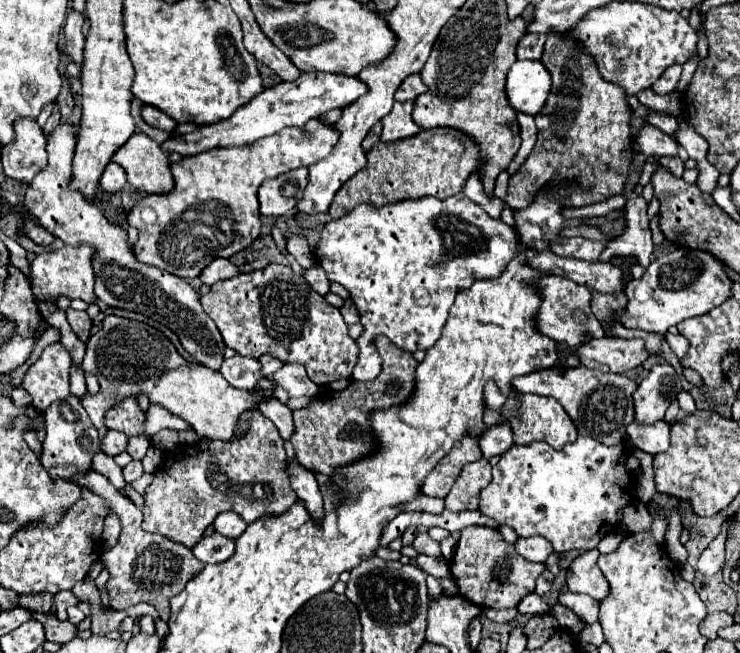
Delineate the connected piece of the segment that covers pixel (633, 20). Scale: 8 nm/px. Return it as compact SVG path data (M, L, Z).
M612 2L610 6L592 10L570 30L570 34L586 44L586 50L598 62L600 74L622 86L628 94L638 94L650 88L670 64L684 64L696 52L698 42L696 30L678 12L640 2Z

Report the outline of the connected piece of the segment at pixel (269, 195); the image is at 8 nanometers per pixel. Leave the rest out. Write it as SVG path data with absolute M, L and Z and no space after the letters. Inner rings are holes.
M298 168L262 182L258 190L262 216L286 216L302 200L308 184L308 168Z

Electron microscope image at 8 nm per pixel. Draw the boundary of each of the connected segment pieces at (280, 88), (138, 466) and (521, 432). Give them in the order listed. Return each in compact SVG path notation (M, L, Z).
M302 72L294 82L280 82L272 88L266 88L262 94L256 94L250 104L236 110L226 122L216 122L210 126L200 126L196 132L184 134L182 138L168 138L162 148L166 152L180 152L182 156L192 156L198 152L206 152L218 146L242 146L256 142L260 138L272 136L288 126L304 126L310 118L318 118L334 108L344 108L364 96L370 88L358 76L344 74L322 74L322 72Z
M132 460L128 466L124 466L124 478L126 478L126 482L134 482L142 474L144 474L144 470L142 470L142 462L140 460Z
M522 394L522 404L510 418L510 426L516 444L546 442L552 448L562 448L578 436L566 410L554 398L536 394Z

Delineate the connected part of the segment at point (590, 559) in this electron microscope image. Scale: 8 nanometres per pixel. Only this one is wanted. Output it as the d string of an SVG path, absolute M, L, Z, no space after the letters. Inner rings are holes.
M598 548L576 556L566 570L566 586L570 592L582 592L596 600L606 598L608 582L598 568Z

